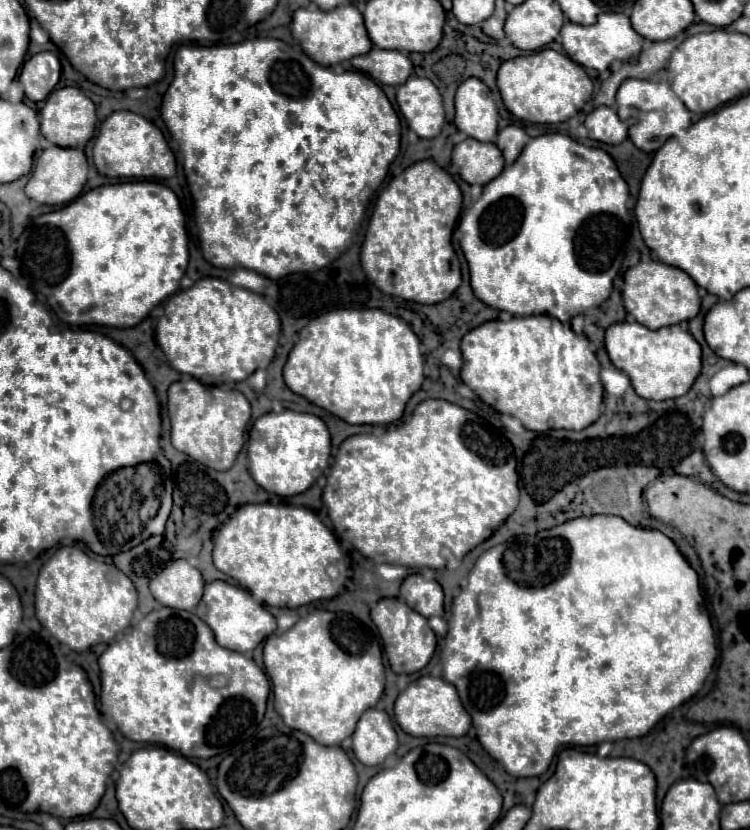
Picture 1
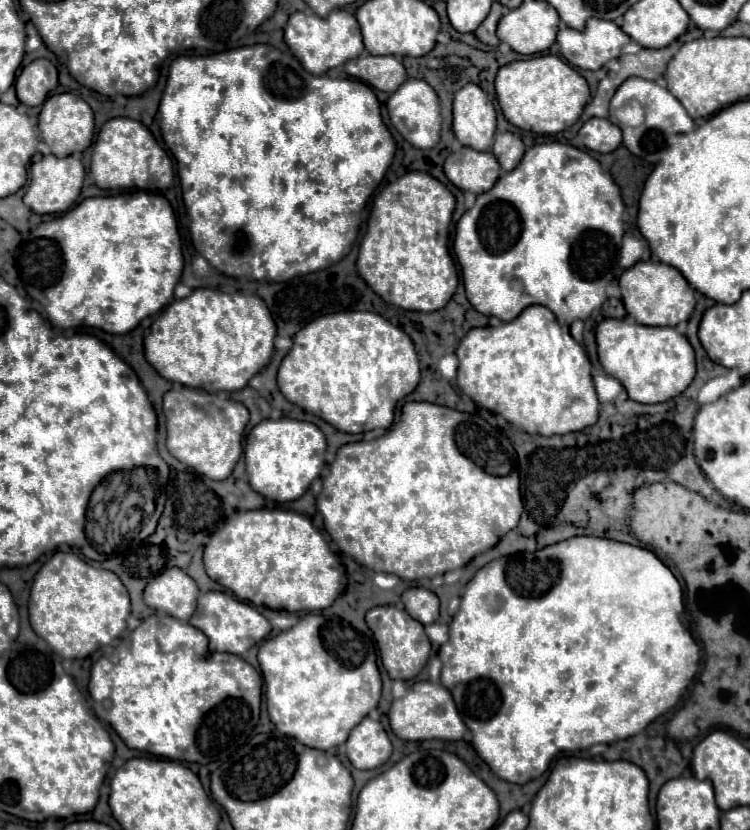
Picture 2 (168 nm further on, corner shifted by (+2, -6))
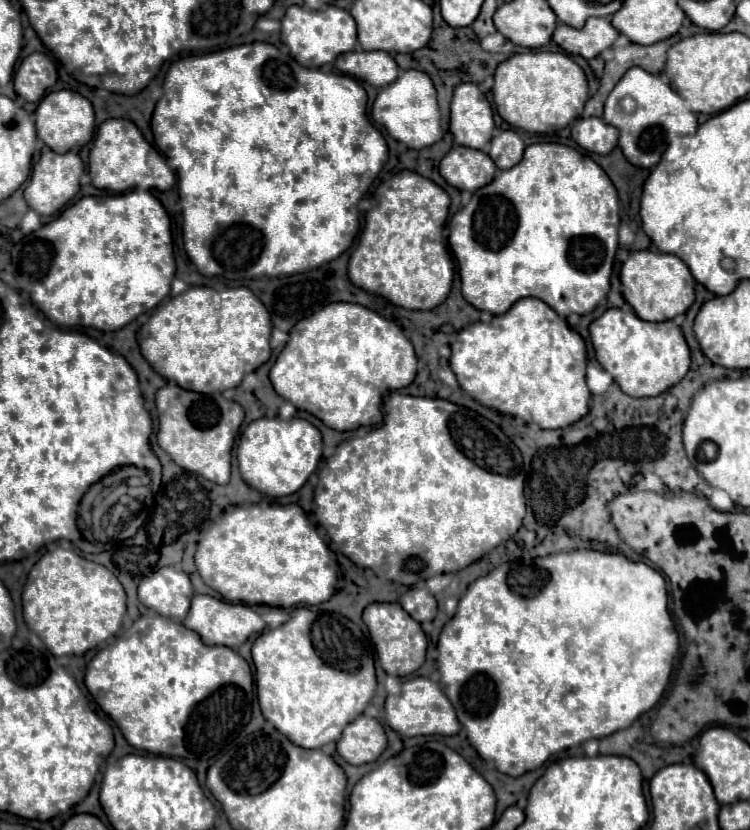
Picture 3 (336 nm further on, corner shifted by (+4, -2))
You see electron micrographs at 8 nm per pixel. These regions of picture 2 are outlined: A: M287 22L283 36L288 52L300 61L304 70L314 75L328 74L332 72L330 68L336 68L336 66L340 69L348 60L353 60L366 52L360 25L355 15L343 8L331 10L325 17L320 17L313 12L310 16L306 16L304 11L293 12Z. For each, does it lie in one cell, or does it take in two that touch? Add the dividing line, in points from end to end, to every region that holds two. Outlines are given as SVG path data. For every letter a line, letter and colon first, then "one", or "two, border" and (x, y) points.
A: one

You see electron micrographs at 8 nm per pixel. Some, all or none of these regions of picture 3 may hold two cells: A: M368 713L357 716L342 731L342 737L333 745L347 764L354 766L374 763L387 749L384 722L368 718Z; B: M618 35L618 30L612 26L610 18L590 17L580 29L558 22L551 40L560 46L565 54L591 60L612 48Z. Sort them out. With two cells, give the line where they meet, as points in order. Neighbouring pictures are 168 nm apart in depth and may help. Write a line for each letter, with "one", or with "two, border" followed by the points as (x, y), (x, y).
A: one
B: one

